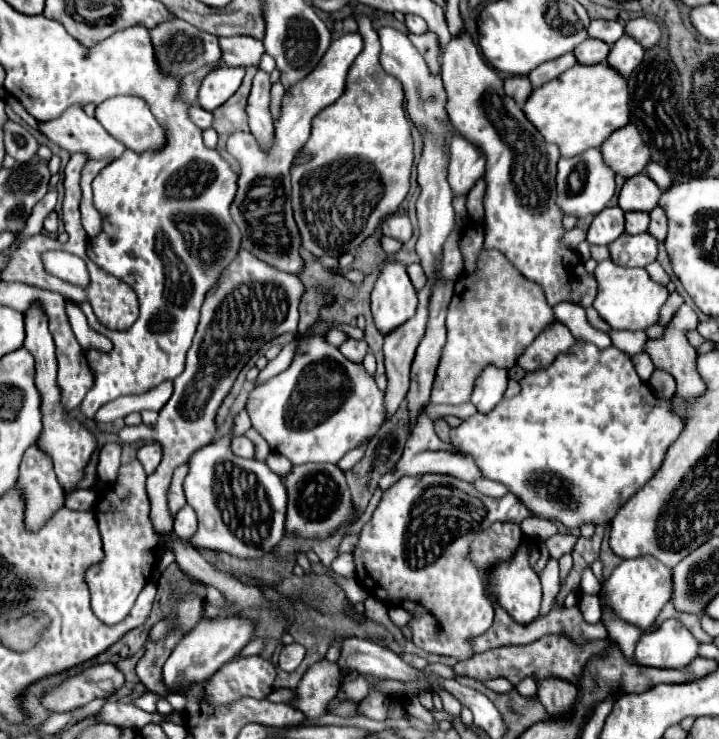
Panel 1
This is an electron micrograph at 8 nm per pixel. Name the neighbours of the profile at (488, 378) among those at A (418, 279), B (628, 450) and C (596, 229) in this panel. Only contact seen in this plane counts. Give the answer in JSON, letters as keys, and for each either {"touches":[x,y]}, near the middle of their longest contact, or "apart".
{"A":"apart","B":{"touches":[492,410]},"C":"apart"}

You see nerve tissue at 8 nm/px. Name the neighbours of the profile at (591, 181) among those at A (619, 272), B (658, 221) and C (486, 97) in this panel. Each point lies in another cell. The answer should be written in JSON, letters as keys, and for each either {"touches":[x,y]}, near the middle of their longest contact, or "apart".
{"A":"apart","B":"apart","C":{"touches":[556,188]}}

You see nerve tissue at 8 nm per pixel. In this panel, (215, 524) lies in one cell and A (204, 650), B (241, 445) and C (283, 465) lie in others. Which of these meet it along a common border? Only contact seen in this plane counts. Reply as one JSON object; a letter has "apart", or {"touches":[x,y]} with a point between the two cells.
{"A":"apart","B":{"touches":[236,454]},"C":{"touches":[272,470]}}

